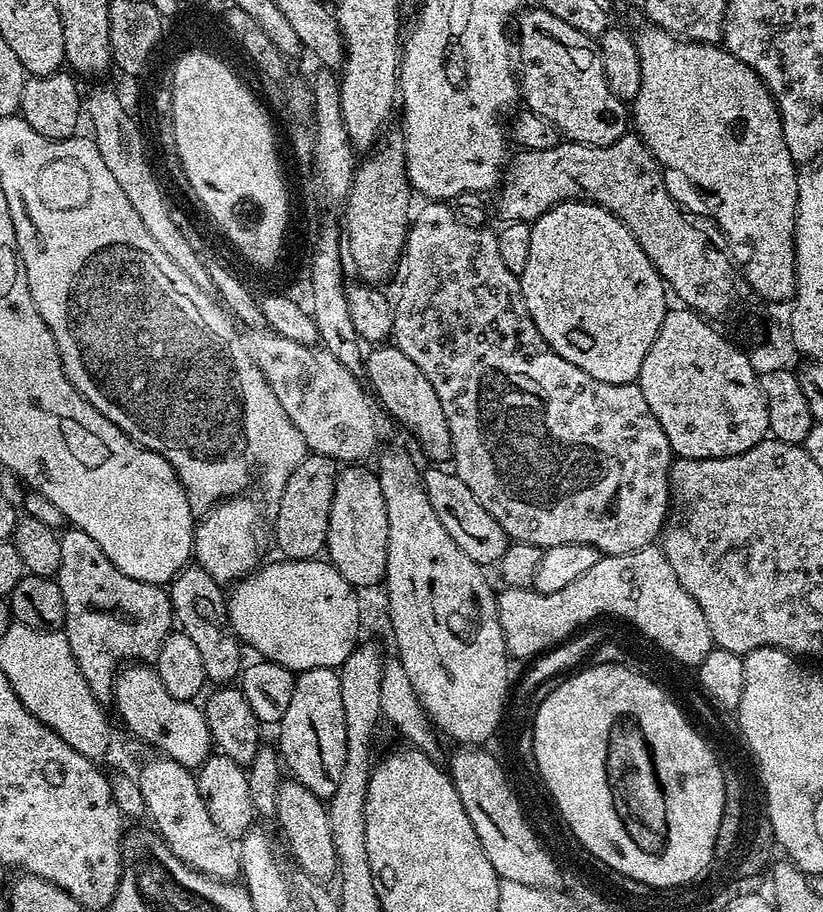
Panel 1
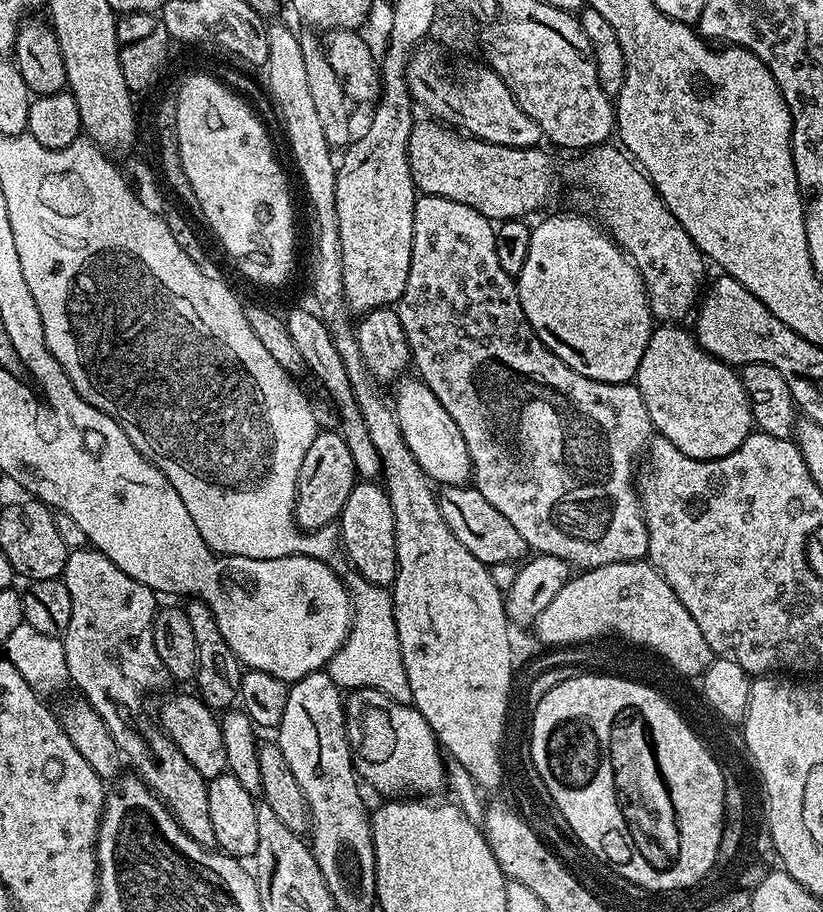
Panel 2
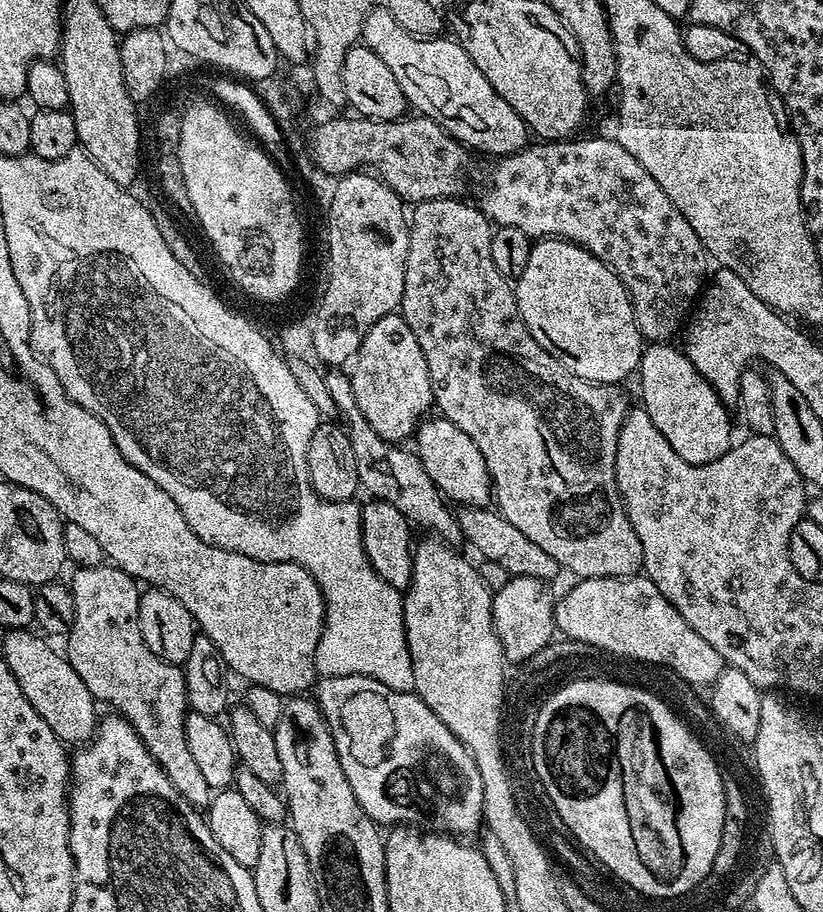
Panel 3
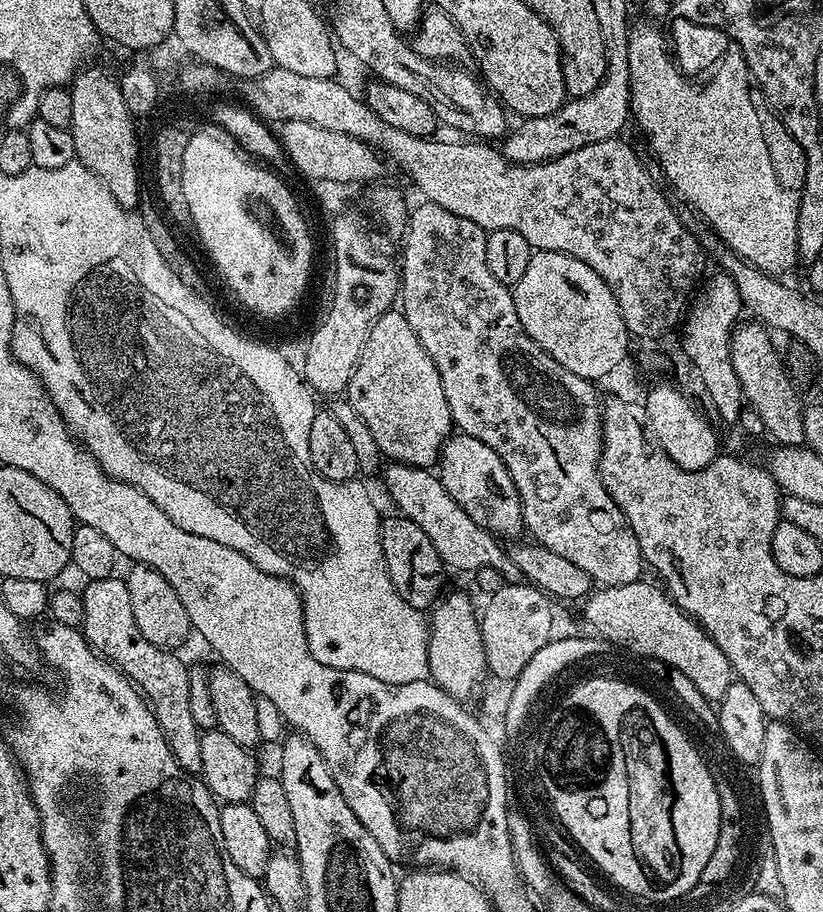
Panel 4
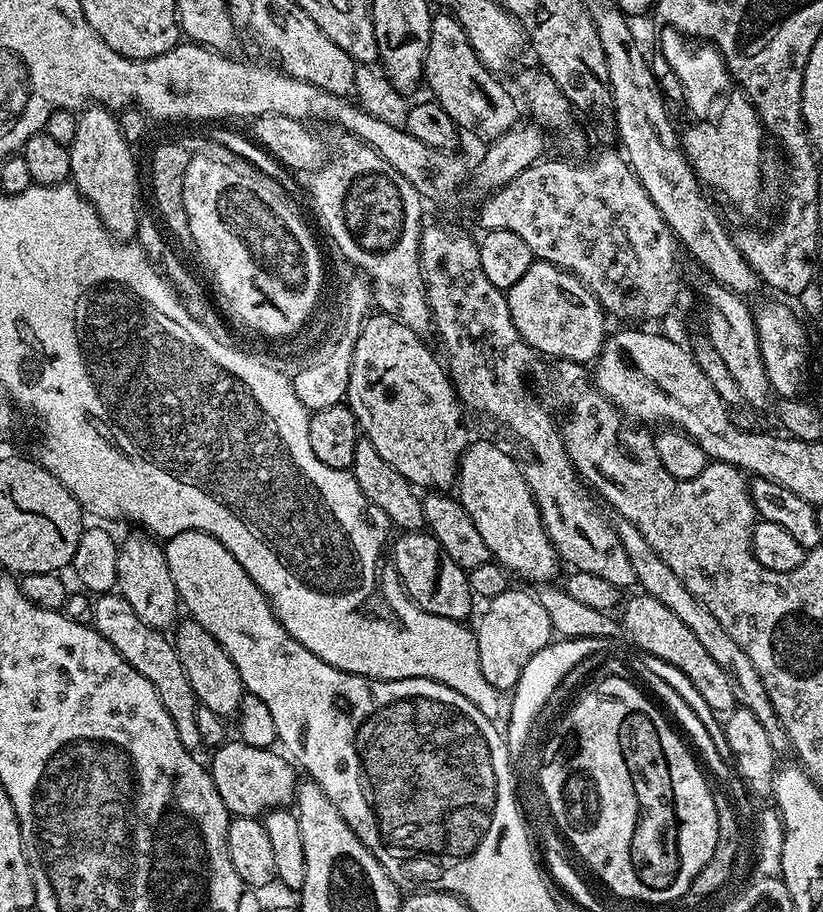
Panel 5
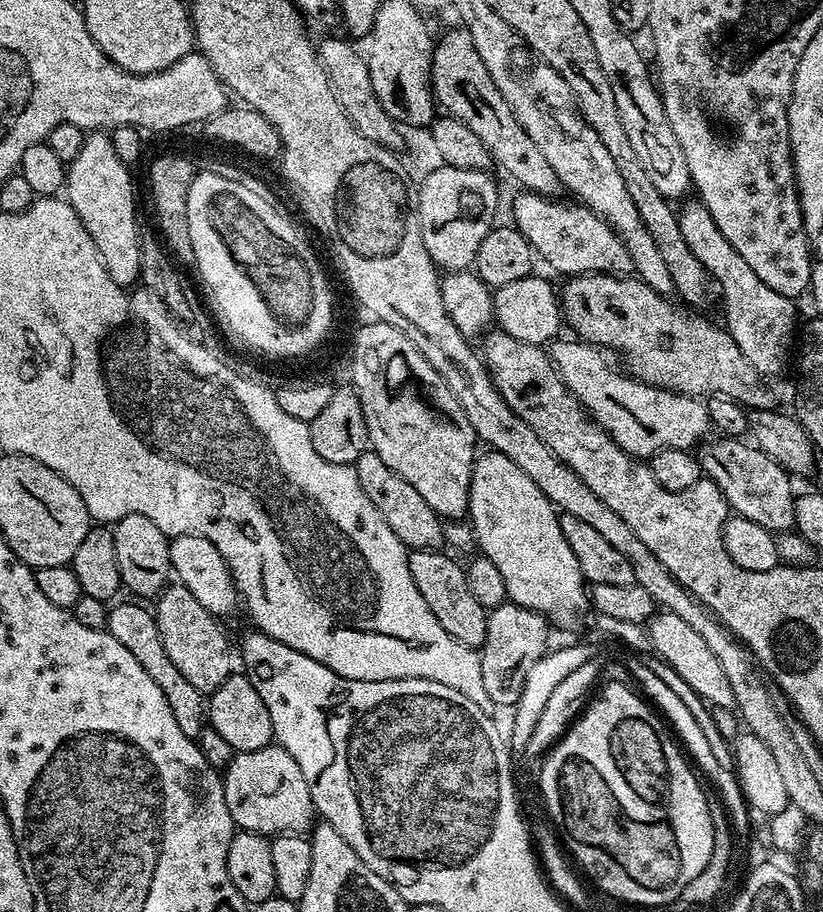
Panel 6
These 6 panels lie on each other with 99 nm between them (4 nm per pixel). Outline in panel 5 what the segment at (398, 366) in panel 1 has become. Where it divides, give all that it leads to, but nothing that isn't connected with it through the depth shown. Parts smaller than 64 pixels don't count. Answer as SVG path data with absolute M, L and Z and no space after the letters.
M473 439L460 458L460 471L454 485L460 505L470 514L482 542L501 568L531 582L552 582L562 561L542 526L534 494L524 477L523 467L488 440Z

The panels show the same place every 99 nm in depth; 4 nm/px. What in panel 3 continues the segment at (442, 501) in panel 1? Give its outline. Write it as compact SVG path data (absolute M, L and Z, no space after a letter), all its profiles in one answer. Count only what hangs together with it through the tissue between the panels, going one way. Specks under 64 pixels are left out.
M464 506L456 512L456 521L460 523L461 535L481 552L479 555L490 562L498 562L498 566L508 571L509 577L529 576L552 582L556 572L558 573L554 558L550 558L550 554L546 554L542 546L530 542L530 538L526 538L526 534L522 534L518 526L510 526L510 522L505 516L500 515L499 511L488 506L483 508Z

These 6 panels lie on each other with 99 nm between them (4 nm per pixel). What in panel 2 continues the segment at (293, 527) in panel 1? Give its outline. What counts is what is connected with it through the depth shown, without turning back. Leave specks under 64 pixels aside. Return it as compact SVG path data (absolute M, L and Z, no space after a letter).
M317 431L314 442L310 442L310 450L302 458L302 470L298 470L296 483L296 525L302 530L327 528L339 521L340 512L346 506L346 498L350 498L350 490L358 483L354 454L350 454L350 446L346 446L343 435L339 431Z

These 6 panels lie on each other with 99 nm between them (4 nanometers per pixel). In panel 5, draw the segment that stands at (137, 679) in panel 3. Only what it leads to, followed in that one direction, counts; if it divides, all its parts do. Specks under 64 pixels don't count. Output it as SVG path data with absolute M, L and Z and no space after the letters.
M116 590L95 597L91 627L95 628L98 634L102 634L102 638L106 638L106 642L110 642L110 646L114 646L114 650L118 650L118 654L122 654L122 658L126 658L126 662L130 662L130 666L134 666L134 670L142 674L142 678L150 681L150 686L154 686L154 690L158 690L158 698L162 698L162 706L166 706L166 714L170 714L182 746L190 750L199 749L201 743L198 738L198 701L190 686L190 678L186 678L186 670L182 670L175 643L169 637L167 640L164 637L167 635L161 629L146 626L146 622L142 622L142 618L134 614L134 606L130 606L130 602L126 602L126 598L122 598Z

